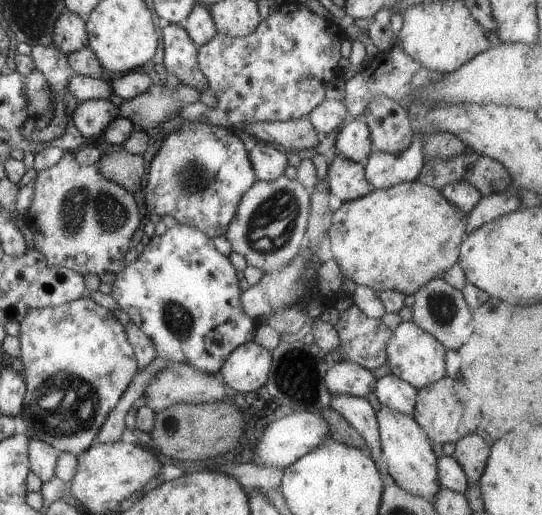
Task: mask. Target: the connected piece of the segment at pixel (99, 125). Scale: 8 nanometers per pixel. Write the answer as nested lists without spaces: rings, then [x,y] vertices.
[[[88,100],[78,104],[73,122],[88,143],[99,144],[104,129],[118,116],[119,107],[110,100]]]

